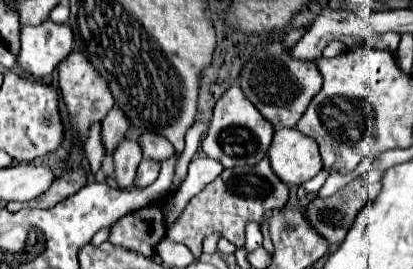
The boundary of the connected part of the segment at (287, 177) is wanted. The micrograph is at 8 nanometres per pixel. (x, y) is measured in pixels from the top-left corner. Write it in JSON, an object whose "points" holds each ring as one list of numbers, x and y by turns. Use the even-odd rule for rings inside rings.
{"points":[[279,128,275,132,269,146,269,160,275,174,285,184,295,186,311,180,323,168,317,142,297,128]]}

